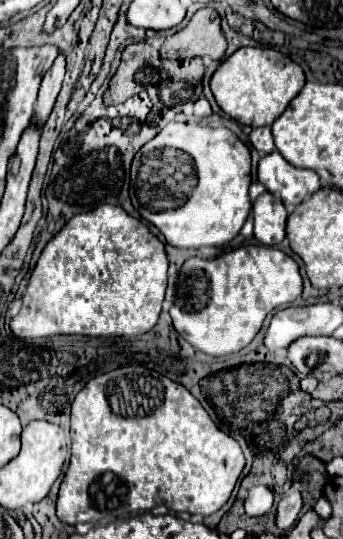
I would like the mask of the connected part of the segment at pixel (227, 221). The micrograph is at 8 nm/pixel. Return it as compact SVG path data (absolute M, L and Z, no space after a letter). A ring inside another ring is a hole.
M167 123L149 143L145 143L131 163L131 203L143 219L153 223L173 247L191 249L203 245L229 243L243 227L249 211L251 155L247 145L225 127L201 127L189 123Z

